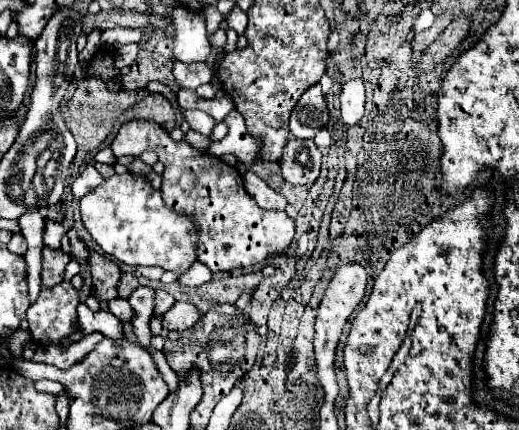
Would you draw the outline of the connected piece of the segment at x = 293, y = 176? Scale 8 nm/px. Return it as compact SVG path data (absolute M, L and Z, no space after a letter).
M290 138L286 142L284 156L280 158L282 178L290 184L314 184L320 172L320 158L322 154L312 140Z

